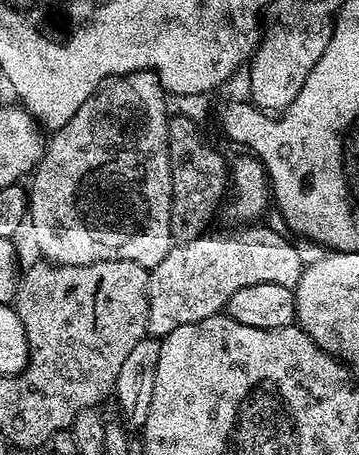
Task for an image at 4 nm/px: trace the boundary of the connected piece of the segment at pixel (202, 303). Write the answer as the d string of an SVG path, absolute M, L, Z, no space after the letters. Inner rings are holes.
M243 225L235 229L239 231L231 231L228 235L208 233L202 239L172 246L171 251L165 253L165 261L155 263L147 277L148 332L152 336L162 337L181 325L205 321L205 317L220 314L237 289L245 289L249 285L285 285L293 289L305 266L299 260L294 242L271 227L259 226Z

